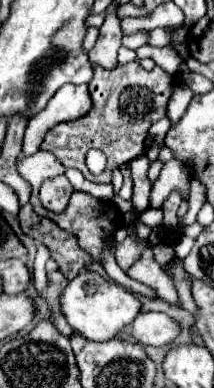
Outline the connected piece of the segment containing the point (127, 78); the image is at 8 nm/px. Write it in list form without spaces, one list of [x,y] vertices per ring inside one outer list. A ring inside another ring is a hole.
[[[138,61],[118,65],[110,71],[94,65],[94,77],[88,83],[88,87],[94,101],[92,111],[76,121],[54,125],[46,133],[40,149],[50,149],[64,163],[64,167],[80,169],[88,181],[110,183],[110,171],[114,167],[120,167],[144,153],[144,137],[150,125],[166,115],[166,105],[174,87],[174,77],[166,75],[160,67],[154,67],[154,71],[146,71],[138,65]],[[88,149],[100,149],[106,153],[108,167],[102,175],[92,175],[88,171],[84,161]]]

